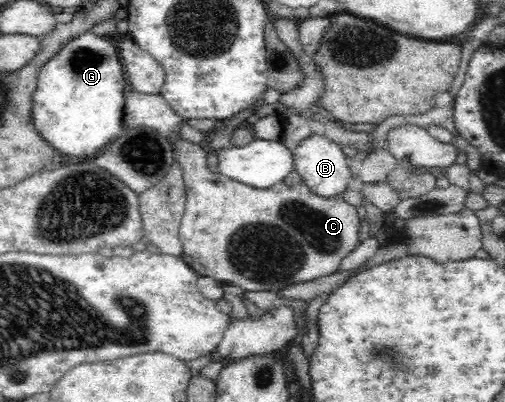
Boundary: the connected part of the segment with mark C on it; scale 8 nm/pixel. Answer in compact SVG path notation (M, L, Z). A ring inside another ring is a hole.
M176 137L172 140L172 147L188 196L178 225L178 237L182 244L180 257L198 276L210 276L248 292L281 292L288 286L339 271L342 260L360 244L357 208L343 194L322 196L314 192L305 181L290 187L283 179L276 181L271 187L258 189L241 181L234 181L222 173L214 173L208 167L204 149L198 144Z

